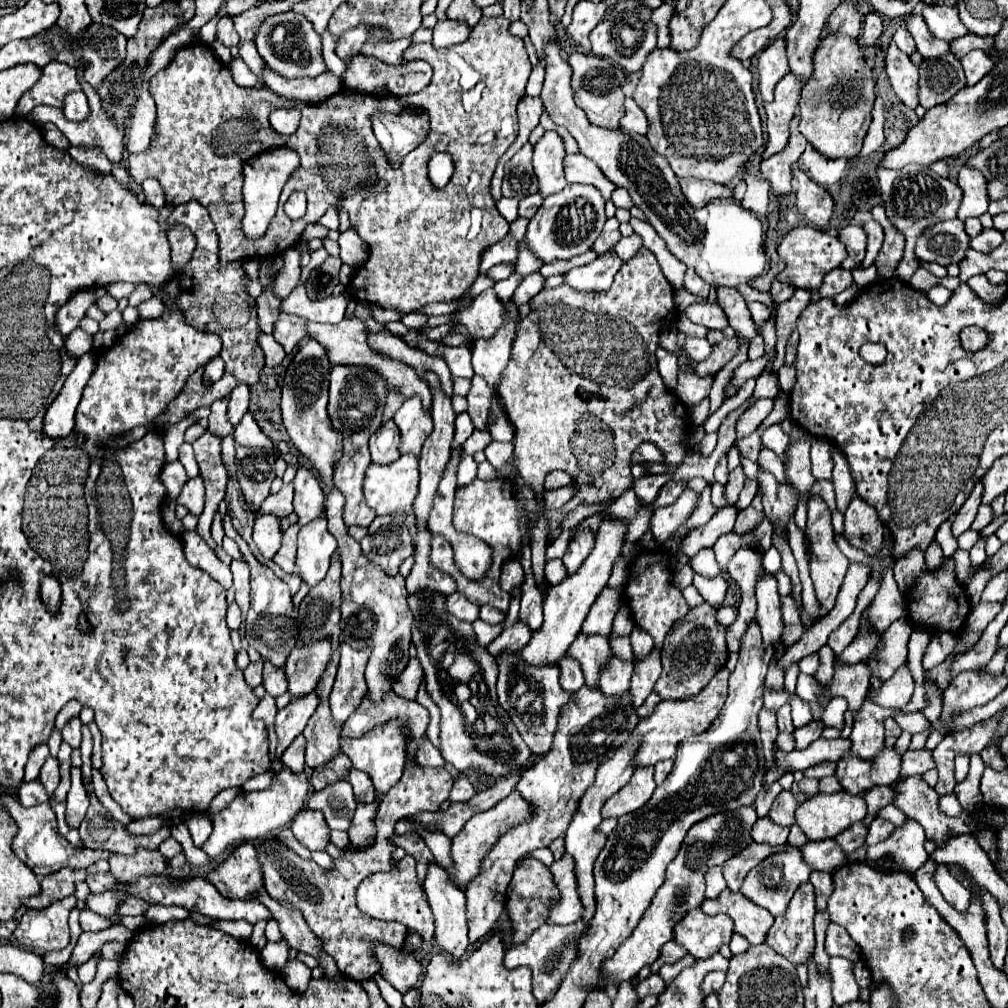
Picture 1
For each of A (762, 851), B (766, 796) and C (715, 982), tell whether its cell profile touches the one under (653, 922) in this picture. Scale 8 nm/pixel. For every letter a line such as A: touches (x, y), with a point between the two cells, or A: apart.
A: touches (736, 853)
B: touches (755, 809)
C: apart

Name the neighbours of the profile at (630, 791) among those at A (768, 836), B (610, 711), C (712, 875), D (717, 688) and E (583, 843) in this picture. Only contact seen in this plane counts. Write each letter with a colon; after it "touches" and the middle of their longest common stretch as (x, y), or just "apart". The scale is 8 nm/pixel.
A: apart
B: apart
C: apart
D: touches (645, 766)
E: touches (615, 793)

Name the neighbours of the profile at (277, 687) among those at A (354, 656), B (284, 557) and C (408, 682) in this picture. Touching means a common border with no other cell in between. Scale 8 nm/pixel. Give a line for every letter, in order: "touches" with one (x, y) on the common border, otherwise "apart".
A: apart
B: apart
C: apart

